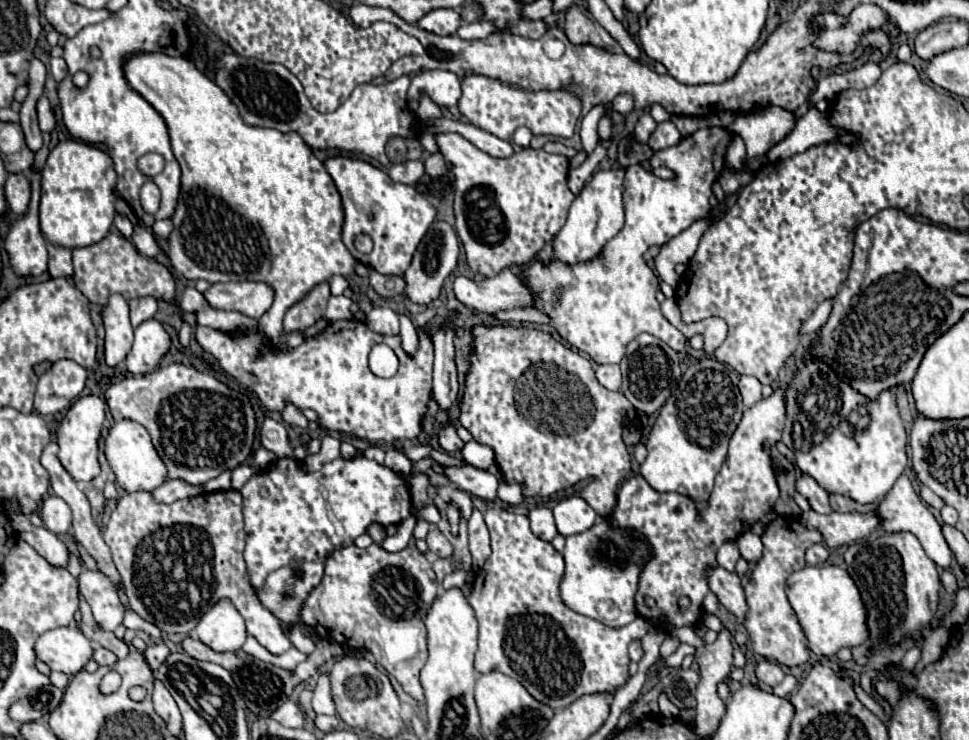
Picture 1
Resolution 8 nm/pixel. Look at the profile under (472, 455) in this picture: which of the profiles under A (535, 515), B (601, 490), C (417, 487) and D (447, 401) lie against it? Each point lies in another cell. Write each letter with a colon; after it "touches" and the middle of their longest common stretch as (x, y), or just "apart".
A: apart
B: touches (488, 446)
C: apart
D: apart

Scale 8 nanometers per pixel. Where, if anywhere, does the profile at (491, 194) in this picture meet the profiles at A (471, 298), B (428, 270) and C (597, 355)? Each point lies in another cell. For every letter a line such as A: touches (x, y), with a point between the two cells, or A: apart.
A: touches (495, 274)
B: touches (458, 238)
C: touches (528, 262)

